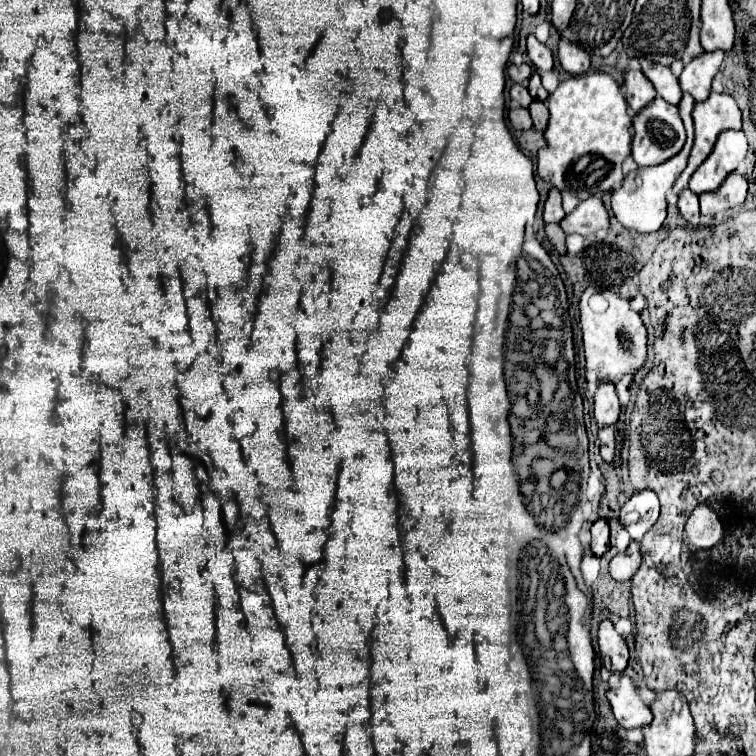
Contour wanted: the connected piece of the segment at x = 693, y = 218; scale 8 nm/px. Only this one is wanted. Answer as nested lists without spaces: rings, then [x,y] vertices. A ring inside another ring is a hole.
[[[691,190],[679,194],[679,212],[691,226],[699,226],[699,198]]]

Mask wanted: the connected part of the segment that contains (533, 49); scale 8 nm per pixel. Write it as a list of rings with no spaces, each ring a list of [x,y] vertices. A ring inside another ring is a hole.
[[[535,36],[527,38],[527,56],[531,58],[531,62],[537,70],[553,70],[555,62],[553,62],[551,50],[545,44],[541,44]]]

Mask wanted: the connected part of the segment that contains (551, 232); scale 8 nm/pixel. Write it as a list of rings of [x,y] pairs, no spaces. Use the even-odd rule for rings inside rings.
[[[545,224],[545,234],[547,234],[547,238],[551,240],[551,244],[555,246],[555,250],[559,254],[567,252],[567,248],[565,248],[565,232],[561,230],[559,224]]]

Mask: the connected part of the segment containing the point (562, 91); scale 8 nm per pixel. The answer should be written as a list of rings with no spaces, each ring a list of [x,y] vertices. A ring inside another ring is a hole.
[[[587,72],[581,76],[571,76],[563,80],[557,90],[549,96],[549,126],[545,132],[547,148],[537,154],[537,172],[539,176],[553,184],[557,190],[567,190],[579,200],[587,200],[597,192],[607,192],[615,182],[623,180],[621,164],[631,154],[631,116],[627,114],[627,102],[621,94],[617,80],[611,74]]]

